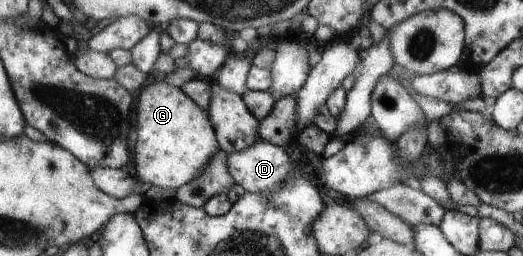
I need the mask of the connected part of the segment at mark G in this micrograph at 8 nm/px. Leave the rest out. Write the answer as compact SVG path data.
M163 80L143 86L137 98L139 101L138 106L135 106L135 135L131 148L134 151L132 174L142 184L149 183L151 186L164 189L177 190L187 185L187 182L195 181L195 178L203 173L203 168L209 165L211 158L220 150L218 138L207 111L201 110L197 102L185 94L181 88L169 85Z

